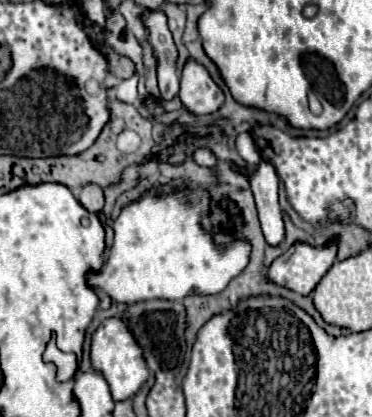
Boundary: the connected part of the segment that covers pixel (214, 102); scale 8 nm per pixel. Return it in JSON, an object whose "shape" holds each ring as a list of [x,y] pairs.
{"shape":[[[189,58],[181,72],[179,98],[193,114],[211,114],[223,104],[223,90],[213,82],[203,64]]]}

